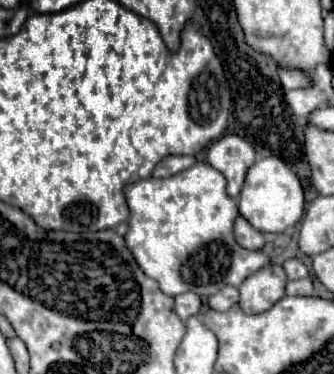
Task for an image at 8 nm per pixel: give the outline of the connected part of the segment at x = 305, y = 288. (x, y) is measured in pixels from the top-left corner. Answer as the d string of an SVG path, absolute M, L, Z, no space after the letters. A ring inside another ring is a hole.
M302 278L302 280L294 280L286 284L286 294L288 296L312 296L314 294L314 286L310 278Z

